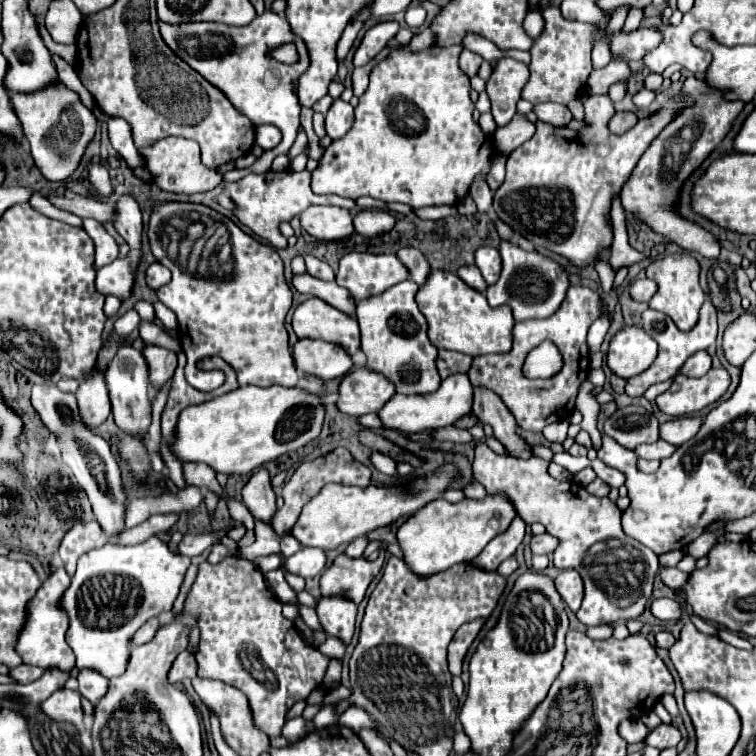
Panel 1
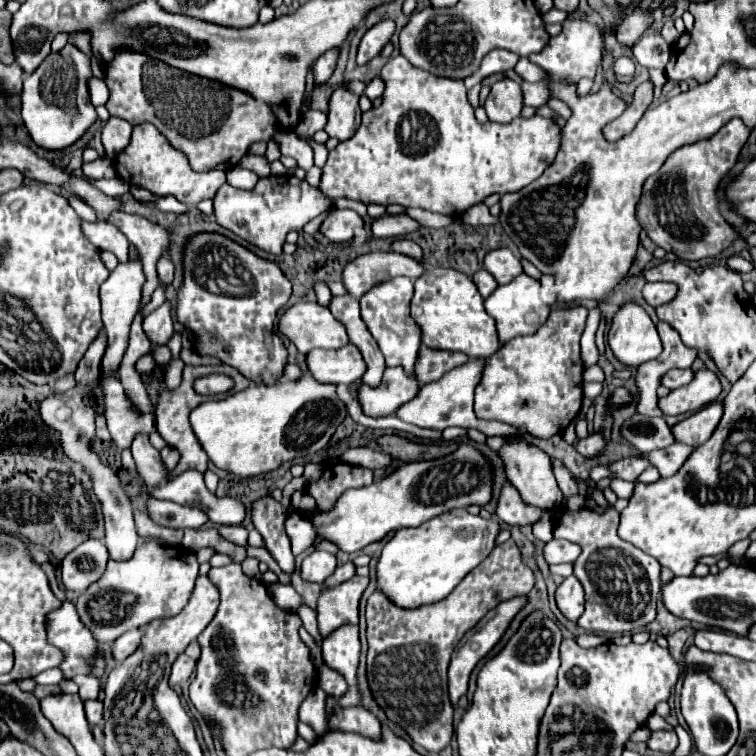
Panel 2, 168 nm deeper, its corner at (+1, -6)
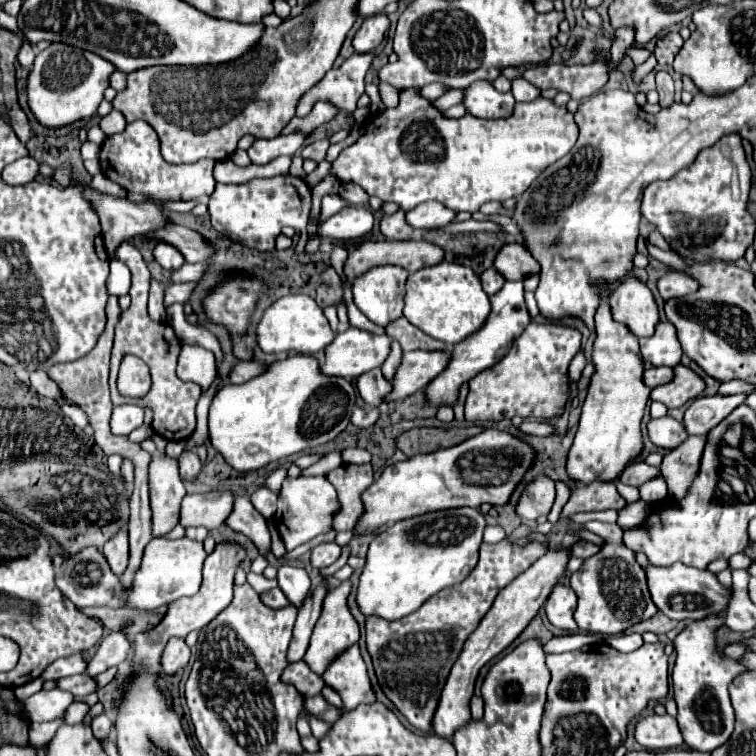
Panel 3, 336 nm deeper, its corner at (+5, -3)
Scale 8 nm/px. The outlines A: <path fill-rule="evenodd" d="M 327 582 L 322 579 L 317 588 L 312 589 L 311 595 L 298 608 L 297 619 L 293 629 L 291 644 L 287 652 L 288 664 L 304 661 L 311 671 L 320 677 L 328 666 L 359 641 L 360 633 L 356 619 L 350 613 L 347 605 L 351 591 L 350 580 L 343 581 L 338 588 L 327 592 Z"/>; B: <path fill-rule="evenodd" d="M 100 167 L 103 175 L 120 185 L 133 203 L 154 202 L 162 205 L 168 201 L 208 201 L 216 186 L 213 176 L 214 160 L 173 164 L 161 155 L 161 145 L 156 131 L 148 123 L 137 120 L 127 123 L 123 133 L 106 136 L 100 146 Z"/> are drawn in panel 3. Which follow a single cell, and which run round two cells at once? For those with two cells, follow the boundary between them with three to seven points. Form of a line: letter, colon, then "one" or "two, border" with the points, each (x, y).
A: two, border (327, 592), (322, 600), (320, 614), (309, 636), (308, 645), (302, 659)
B: one

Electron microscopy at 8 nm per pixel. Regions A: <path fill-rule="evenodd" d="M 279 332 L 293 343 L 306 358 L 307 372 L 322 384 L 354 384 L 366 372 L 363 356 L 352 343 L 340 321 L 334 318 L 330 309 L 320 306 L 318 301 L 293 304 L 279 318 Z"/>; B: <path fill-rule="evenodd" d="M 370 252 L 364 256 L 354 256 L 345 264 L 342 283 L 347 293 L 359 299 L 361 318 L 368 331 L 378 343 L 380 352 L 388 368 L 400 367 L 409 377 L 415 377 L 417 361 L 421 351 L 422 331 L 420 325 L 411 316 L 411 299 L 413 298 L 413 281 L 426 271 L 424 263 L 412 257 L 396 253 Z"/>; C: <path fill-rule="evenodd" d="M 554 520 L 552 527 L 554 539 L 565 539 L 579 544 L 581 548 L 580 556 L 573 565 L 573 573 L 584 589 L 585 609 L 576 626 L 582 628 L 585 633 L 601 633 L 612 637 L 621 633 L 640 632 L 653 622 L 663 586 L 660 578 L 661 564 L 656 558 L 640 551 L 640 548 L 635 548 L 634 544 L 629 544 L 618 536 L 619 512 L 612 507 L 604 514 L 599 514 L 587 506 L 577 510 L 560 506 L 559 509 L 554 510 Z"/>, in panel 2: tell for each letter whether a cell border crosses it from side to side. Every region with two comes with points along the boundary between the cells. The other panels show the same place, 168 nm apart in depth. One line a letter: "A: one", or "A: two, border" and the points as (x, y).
A: two, border (348, 342), (346, 345), (338, 348), (312, 348), (305, 354)
B: two, border (412, 281), (403, 275), (392, 277), (375, 285), (359, 299)
C: one

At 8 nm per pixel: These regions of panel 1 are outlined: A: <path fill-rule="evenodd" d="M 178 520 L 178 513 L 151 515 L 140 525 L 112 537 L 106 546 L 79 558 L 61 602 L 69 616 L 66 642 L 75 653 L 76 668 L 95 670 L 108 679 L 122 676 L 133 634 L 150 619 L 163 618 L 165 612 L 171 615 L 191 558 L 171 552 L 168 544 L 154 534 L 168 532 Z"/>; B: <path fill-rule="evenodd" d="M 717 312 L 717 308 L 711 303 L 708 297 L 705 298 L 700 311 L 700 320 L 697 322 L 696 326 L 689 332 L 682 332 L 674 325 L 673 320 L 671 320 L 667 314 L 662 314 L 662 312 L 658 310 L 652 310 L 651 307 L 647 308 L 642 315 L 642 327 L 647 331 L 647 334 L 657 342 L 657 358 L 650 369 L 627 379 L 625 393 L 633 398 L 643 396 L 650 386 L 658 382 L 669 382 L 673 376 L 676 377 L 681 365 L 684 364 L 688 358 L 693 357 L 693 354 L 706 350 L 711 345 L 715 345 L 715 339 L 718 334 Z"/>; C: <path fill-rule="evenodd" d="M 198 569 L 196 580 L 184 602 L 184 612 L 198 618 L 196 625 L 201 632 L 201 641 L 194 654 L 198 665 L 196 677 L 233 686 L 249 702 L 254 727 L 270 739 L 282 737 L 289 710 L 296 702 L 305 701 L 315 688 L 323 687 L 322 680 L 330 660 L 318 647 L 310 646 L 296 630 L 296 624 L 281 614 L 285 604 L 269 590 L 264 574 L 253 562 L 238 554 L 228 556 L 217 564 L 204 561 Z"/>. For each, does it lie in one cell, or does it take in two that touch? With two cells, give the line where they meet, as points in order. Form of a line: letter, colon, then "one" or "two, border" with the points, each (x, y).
A: two, border (153, 535), (150, 535), (143, 541), (132, 544), (110, 543)
B: one
C: one

